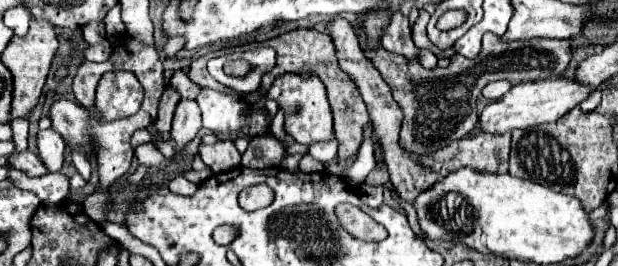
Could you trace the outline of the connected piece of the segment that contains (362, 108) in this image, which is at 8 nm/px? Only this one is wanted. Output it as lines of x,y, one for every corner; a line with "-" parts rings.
294,30
278,38
272,38
270,46
276,50
276,66
284,70
282,74
310,70
324,82
326,92
328,92
328,102
334,114
334,134
338,140
338,158
350,158
358,154
358,148
362,142
362,130
370,118
368,118
366,104
356,84
352,84
352,80
348,80
348,74
340,72
340,66
336,64
336,50
334,50
330,36
322,32
314,32
314,30

